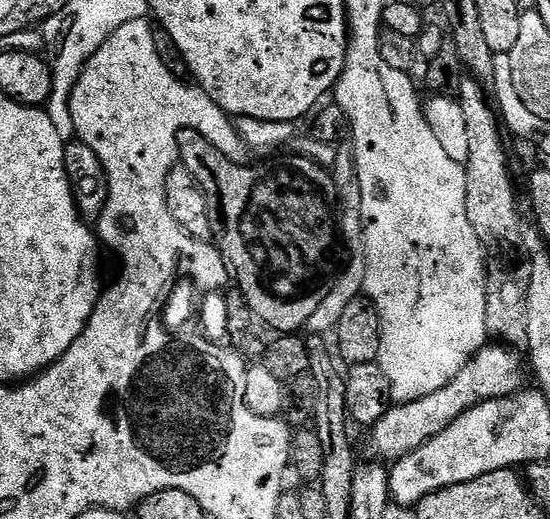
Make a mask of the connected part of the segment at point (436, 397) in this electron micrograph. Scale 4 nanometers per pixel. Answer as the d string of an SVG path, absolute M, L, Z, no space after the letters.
M487 344L440 392L432 392L420 400L391 405L387 414L372 427L374 446L379 450L379 456L390 458L389 460L408 456L413 450L420 448L440 432L444 432L444 428L448 428L448 424L452 424L452 420L456 420L464 411L493 398L508 398L519 393L524 386L522 383L524 362L514 354L517 353L505 345Z

